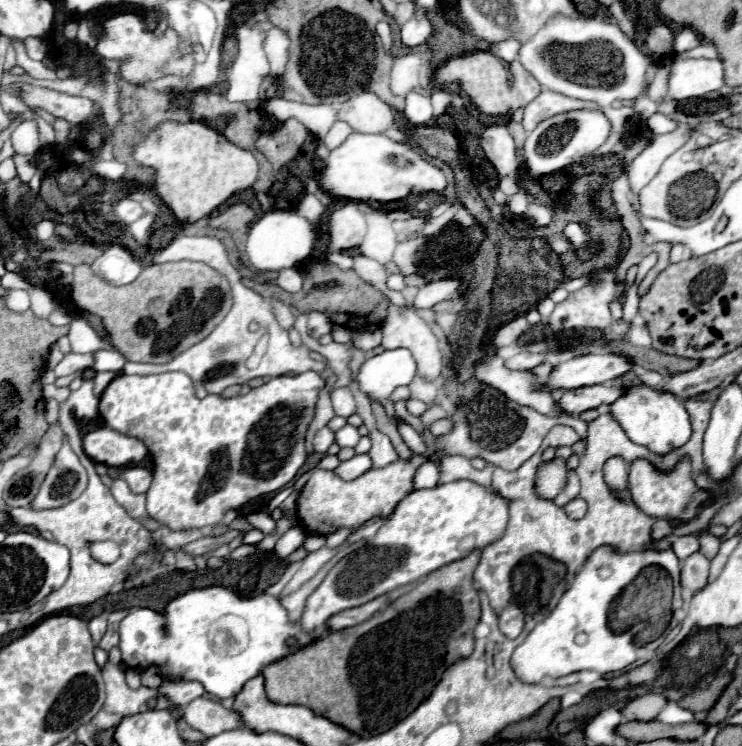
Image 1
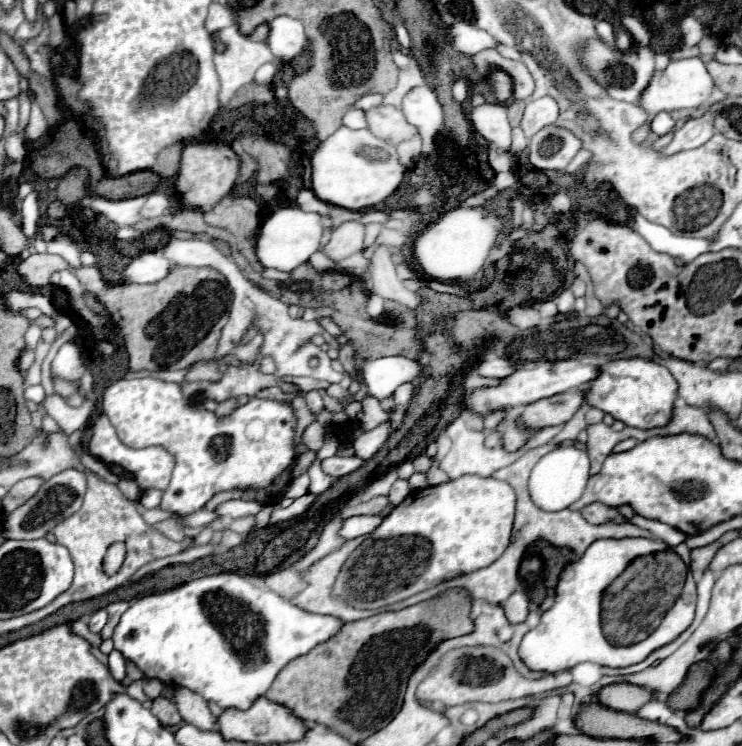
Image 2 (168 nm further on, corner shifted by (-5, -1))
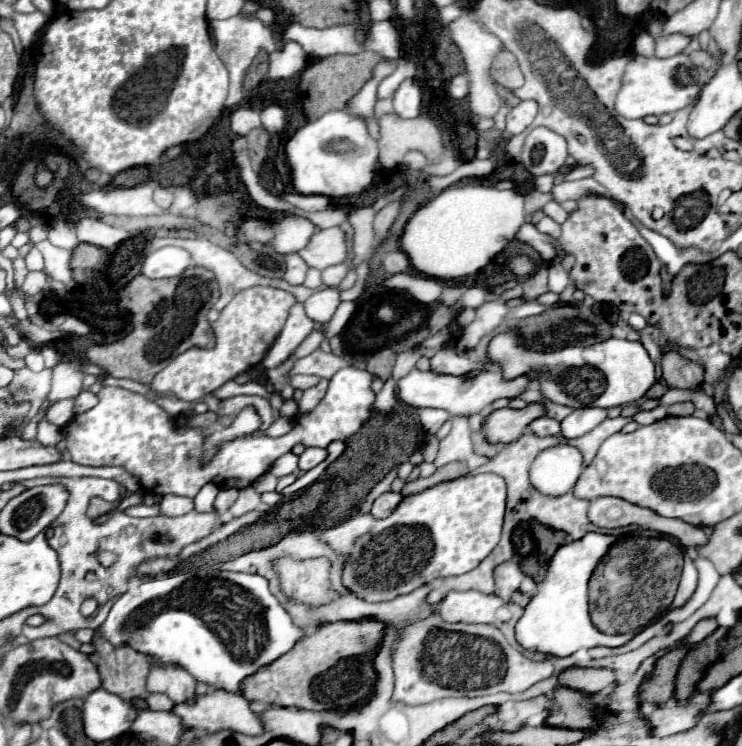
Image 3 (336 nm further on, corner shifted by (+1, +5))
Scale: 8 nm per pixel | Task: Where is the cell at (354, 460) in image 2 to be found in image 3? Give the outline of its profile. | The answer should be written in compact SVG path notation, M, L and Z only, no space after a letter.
M305 448L305 452L299 456L299 468L303 472L305 470L311 470L321 460L325 460L325 456L327 456L327 450L325 448Z

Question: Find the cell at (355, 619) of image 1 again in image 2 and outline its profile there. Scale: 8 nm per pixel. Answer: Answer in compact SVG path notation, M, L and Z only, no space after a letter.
M215 574L215 576L205 576L205 578L197 578L197 580L191 580L183 586L177 586L173 590L167 590L167 592L159 592L159 594L151 594L151 596L145 596L145 598L139 598L123 616L121 616L121 622L117 624L115 628L115 634L113 634L113 642L115 642L115 650L119 650L125 660L131 660L143 674L145 678L159 678L161 682L165 682L167 686L183 686L183 688L189 688L197 694L201 694L205 700L211 700L211 702L217 702L221 708L239 708L239 710L247 710L259 696L263 696L271 682L275 680L277 672L287 664L291 662L293 658L297 656L303 656L307 654L309 650L313 650L317 644L321 642L327 642L329 638L333 638L339 630L343 628L343 622L335 616L319 616L319 614L311 614L311 612L305 612L301 610L299 606L295 606L293 602L289 602L287 598L275 594L275 592L265 592L265 590L259 590L257 586L253 584L247 584L247 580L239 574Z

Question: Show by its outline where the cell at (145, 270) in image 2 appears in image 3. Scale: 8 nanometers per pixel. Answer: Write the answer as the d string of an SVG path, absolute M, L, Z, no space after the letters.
M165 246L145 256L141 274L147 278L173 278L183 274L189 266L193 266L193 260L187 250L177 246Z

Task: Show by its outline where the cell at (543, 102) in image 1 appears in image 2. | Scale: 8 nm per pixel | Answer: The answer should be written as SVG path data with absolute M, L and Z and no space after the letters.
M543 96L527 102L521 128L525 136L533 136L537 130L553 124L559 118L559 104L551 96Z

